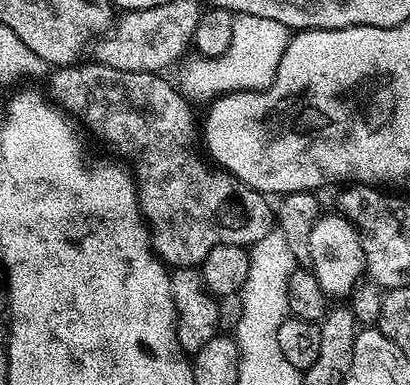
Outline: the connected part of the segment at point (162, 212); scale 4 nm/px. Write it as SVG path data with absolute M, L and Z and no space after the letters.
M94 64L94 66L75 65L57 68L52 71L53 79L49 82L48 93L51 95L52 101L56 103L60 109L66 114L72 116L78 123L86 122L91 126L105 141L110 142L115 149L121 154L130 154L137 161L137 170L135 169L135 181L137 183L137 194L141 200L142 213L144 214L148 228L153 240L153 248L157 251L158 257L166 266L176 268L179 266L200 267L202 260L207 256L207 252L211 252L211 248L219 248L219 244L235 244L251 248L259 240L263 240L275 230L275 210L271 205L270 199L266 195L260 194L258 190L253 190L247 184L238 181L232 175L227 175L219 170L207 170L193 156L193 136L195 130L199 128L199 124L193 120L193 110L190 101L181 93L176 85L173 86L160 73L152 74L151 72L123 72L123 68L111 68L110 66L102 66Z

